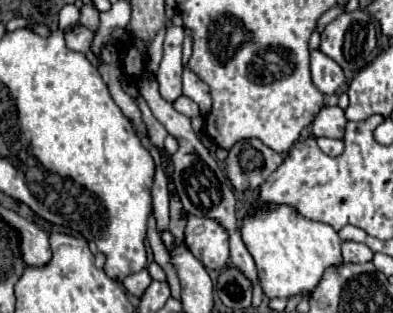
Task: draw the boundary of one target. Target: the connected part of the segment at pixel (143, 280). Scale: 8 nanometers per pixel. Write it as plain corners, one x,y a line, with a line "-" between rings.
142,269
142,271
134,273
134,275
128,275
128,277
122,281
122,285
124,285
132,295
136,295
136,297
140,297
150,283
152,283
152,277
148,275
146,269

